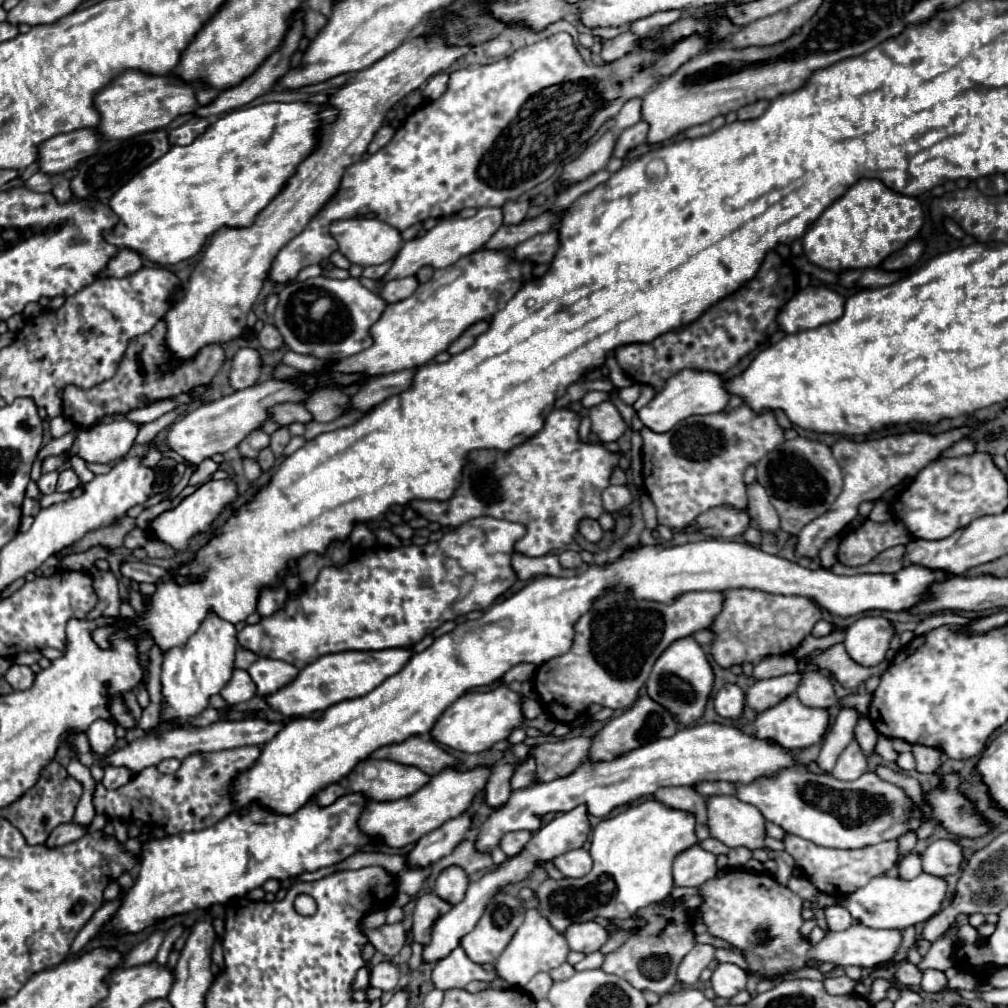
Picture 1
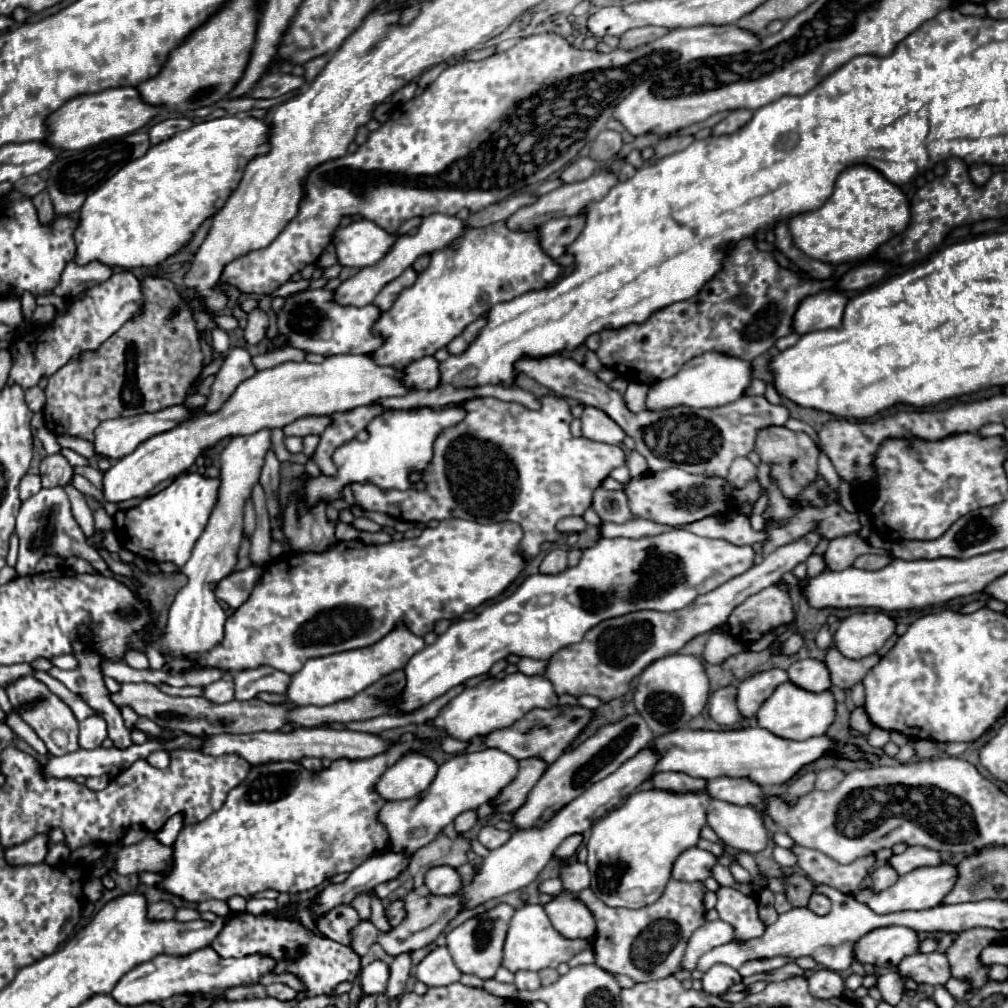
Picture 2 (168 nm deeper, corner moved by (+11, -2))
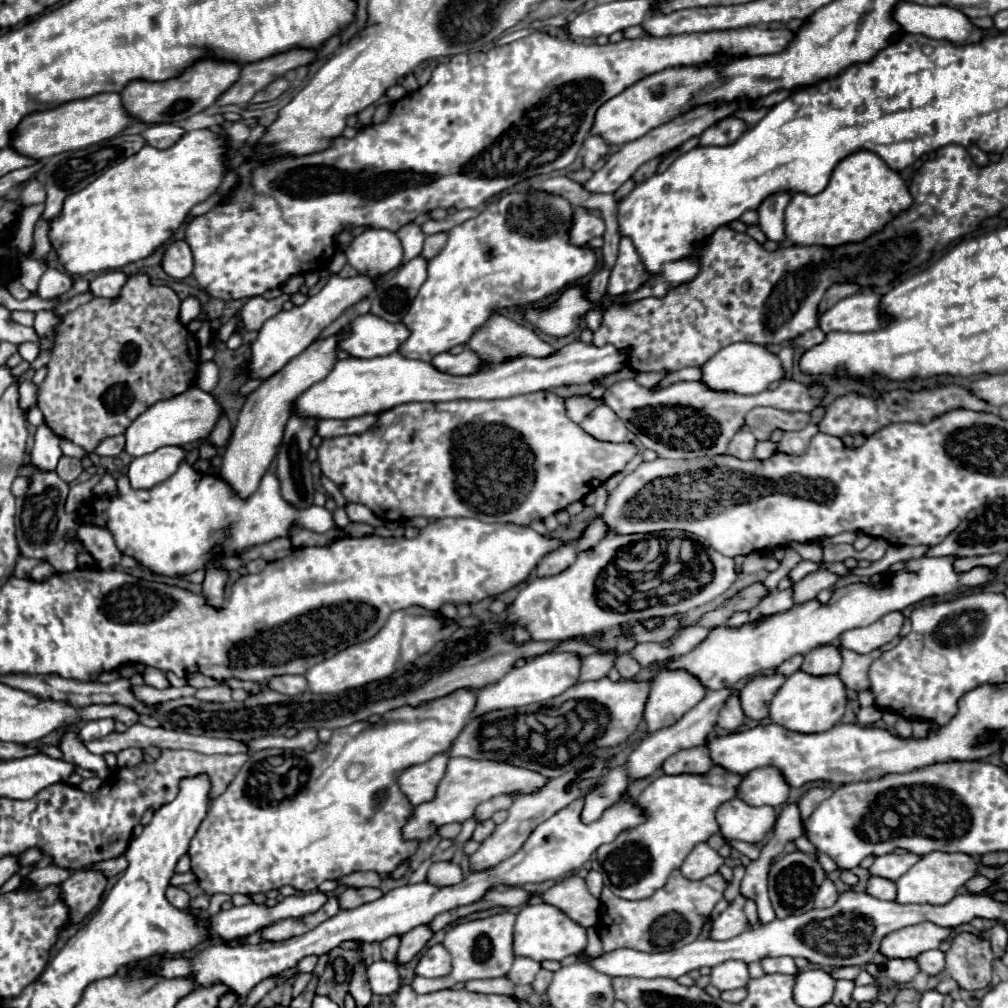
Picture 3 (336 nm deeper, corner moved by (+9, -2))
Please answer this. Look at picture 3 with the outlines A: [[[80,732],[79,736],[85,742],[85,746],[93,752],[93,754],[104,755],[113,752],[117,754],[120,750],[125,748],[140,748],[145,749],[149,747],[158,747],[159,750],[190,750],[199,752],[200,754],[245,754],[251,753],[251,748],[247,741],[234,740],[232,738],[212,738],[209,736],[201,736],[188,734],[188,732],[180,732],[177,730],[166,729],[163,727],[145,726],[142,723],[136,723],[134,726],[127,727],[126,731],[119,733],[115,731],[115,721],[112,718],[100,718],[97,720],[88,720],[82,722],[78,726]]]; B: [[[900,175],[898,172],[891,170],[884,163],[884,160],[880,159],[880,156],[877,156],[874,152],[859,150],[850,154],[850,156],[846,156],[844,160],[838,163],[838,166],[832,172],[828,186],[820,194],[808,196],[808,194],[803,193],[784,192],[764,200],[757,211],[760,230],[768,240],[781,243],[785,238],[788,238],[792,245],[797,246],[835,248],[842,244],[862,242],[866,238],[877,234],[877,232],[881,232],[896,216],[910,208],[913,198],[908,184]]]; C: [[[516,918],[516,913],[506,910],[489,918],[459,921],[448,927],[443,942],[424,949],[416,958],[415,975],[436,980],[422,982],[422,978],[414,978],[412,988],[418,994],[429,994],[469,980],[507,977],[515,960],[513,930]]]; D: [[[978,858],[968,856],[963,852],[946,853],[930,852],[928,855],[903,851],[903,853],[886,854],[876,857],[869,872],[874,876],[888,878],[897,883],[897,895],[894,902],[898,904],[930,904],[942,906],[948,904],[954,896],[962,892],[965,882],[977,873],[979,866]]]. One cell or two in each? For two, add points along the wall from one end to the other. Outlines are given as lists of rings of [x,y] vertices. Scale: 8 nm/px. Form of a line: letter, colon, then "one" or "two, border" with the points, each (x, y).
A: two, border (114, 731), (108, 733), (103, 738), (92, 739), (85, 743)
B: two, border (792, 194), (783, 217), (786, 237)
C: two, border (440, 943), (449, 954), (451, 969), (447, 975), (436, 978)
D: two, border (921, 856), (908, 869), (897, 882)

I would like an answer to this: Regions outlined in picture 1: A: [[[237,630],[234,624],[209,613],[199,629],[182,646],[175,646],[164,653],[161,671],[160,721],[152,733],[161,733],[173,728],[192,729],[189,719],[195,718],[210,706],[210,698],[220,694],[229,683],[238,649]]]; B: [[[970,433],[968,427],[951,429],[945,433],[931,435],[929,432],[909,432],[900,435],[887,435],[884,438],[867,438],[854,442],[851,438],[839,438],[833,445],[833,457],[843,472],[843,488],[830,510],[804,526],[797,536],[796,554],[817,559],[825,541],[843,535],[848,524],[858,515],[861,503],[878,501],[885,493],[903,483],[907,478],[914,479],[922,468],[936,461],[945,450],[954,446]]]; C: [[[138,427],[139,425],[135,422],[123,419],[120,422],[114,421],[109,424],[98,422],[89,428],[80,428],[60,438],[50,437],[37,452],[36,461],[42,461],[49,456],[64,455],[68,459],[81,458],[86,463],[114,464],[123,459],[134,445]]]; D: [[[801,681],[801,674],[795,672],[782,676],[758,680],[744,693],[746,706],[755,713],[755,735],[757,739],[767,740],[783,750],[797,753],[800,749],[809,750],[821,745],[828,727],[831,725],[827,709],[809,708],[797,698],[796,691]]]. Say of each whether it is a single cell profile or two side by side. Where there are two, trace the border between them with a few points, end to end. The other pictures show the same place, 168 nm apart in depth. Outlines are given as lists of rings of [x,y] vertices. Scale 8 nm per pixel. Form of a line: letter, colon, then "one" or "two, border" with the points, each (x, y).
A: one
B: one
C: two, border (76, 432), (72, 443), (62, 454)
D: two, border (795, 693), (791, 693), (771, 707), (756, 713)

